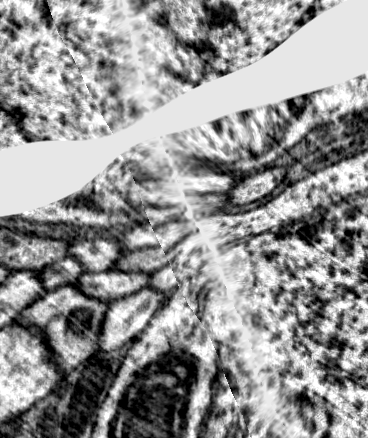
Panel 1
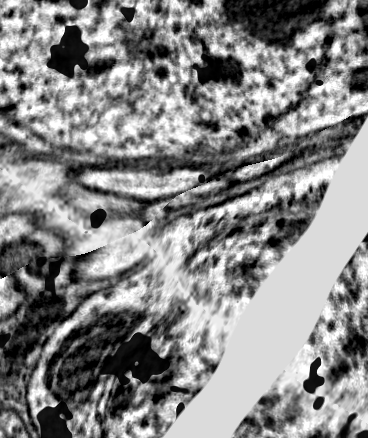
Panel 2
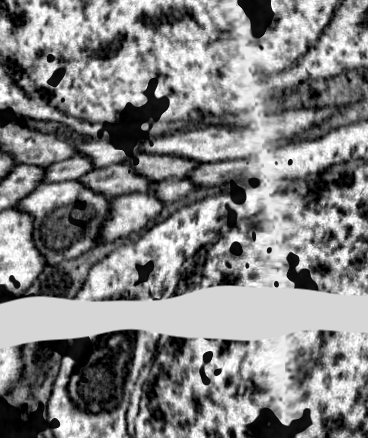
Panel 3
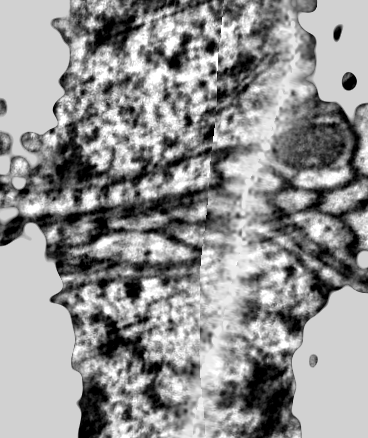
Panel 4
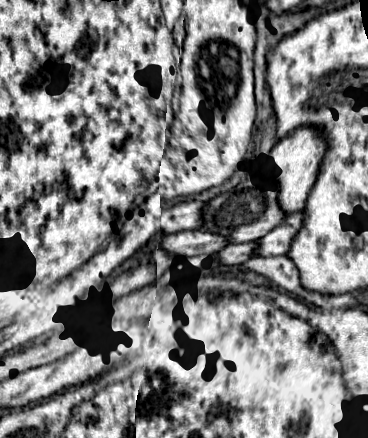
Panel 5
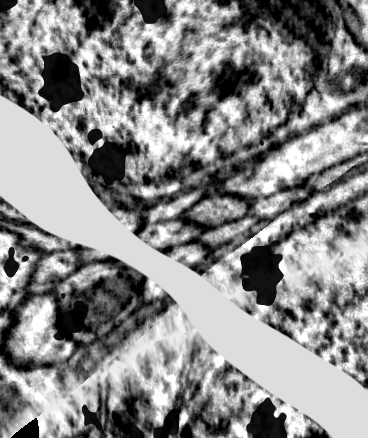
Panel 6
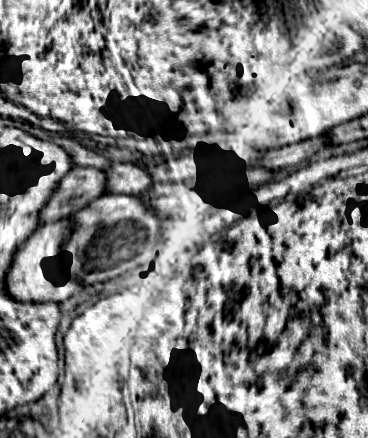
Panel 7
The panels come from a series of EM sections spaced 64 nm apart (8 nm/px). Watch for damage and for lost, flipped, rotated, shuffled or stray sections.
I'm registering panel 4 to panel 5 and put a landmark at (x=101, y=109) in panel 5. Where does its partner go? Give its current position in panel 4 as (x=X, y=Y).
(x=207, y=49)

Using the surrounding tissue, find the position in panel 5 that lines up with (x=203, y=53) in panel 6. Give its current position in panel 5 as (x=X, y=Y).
(x=174, y=437)

